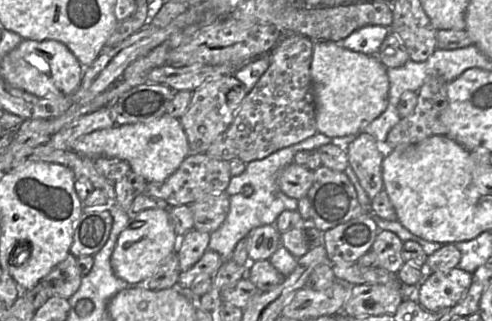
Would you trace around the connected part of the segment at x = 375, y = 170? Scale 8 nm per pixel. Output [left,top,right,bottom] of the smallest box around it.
[346,133,384,201]

